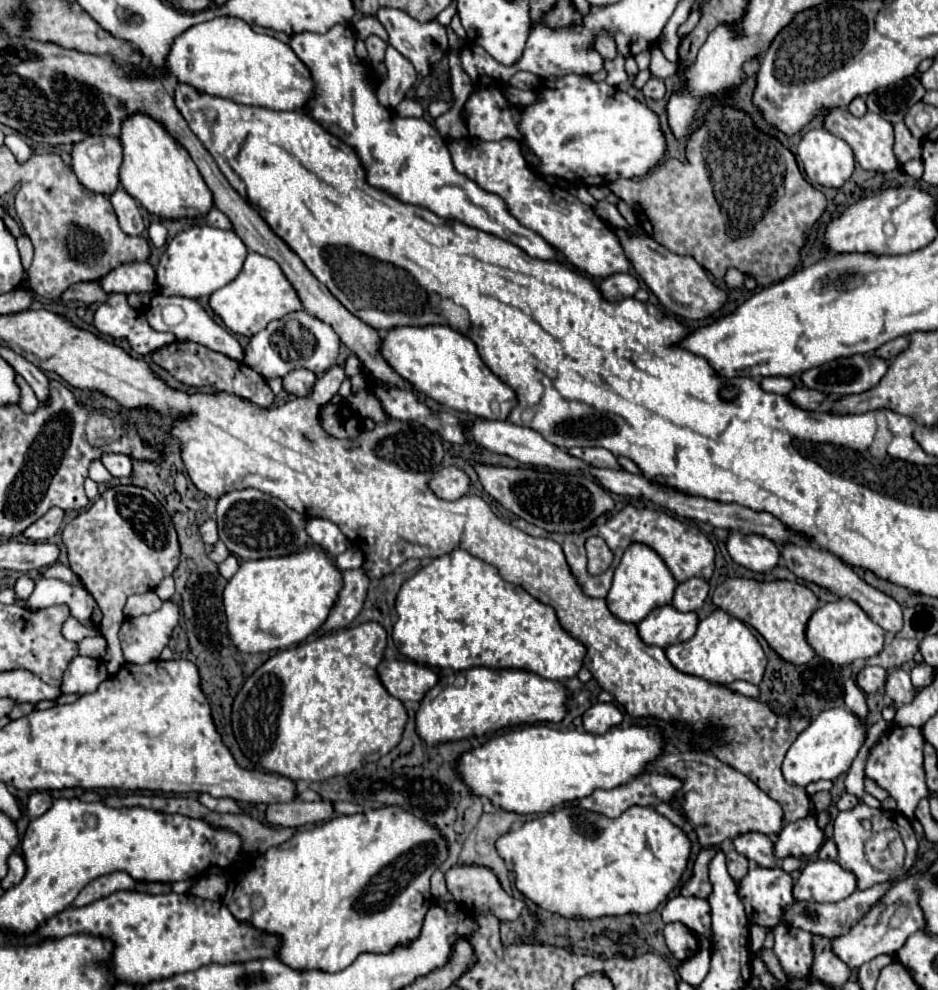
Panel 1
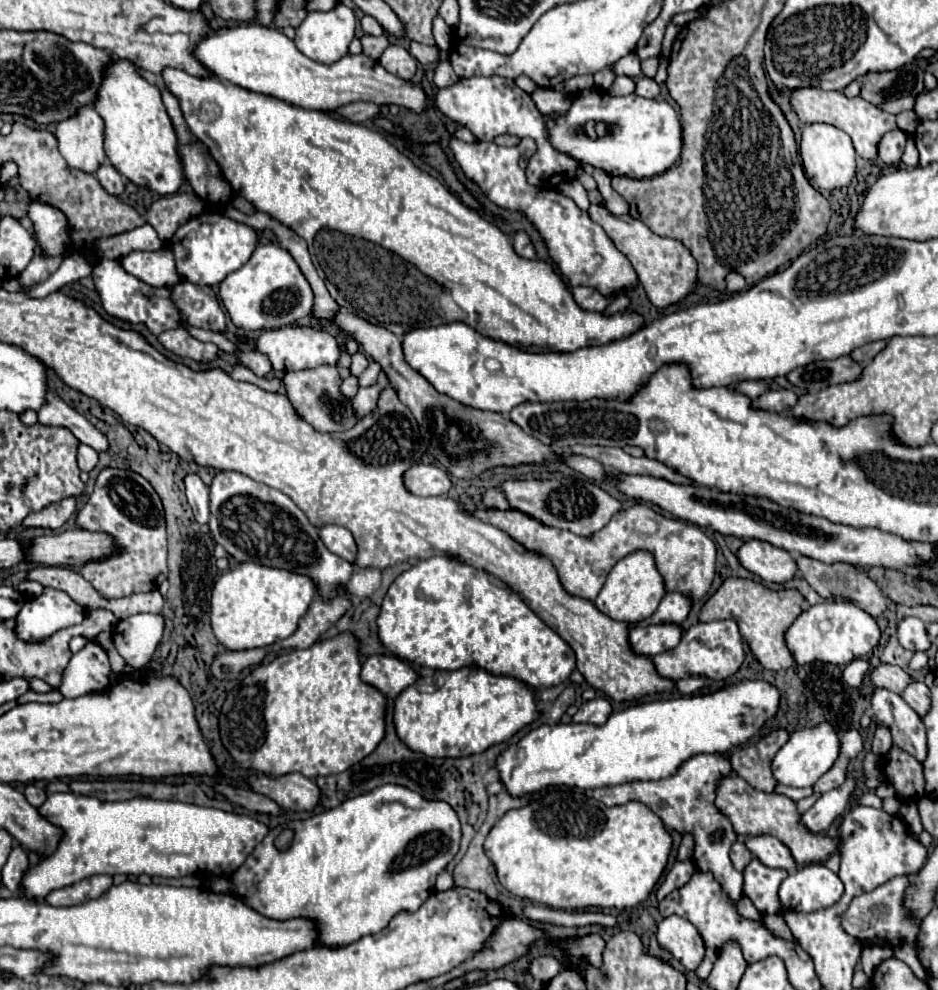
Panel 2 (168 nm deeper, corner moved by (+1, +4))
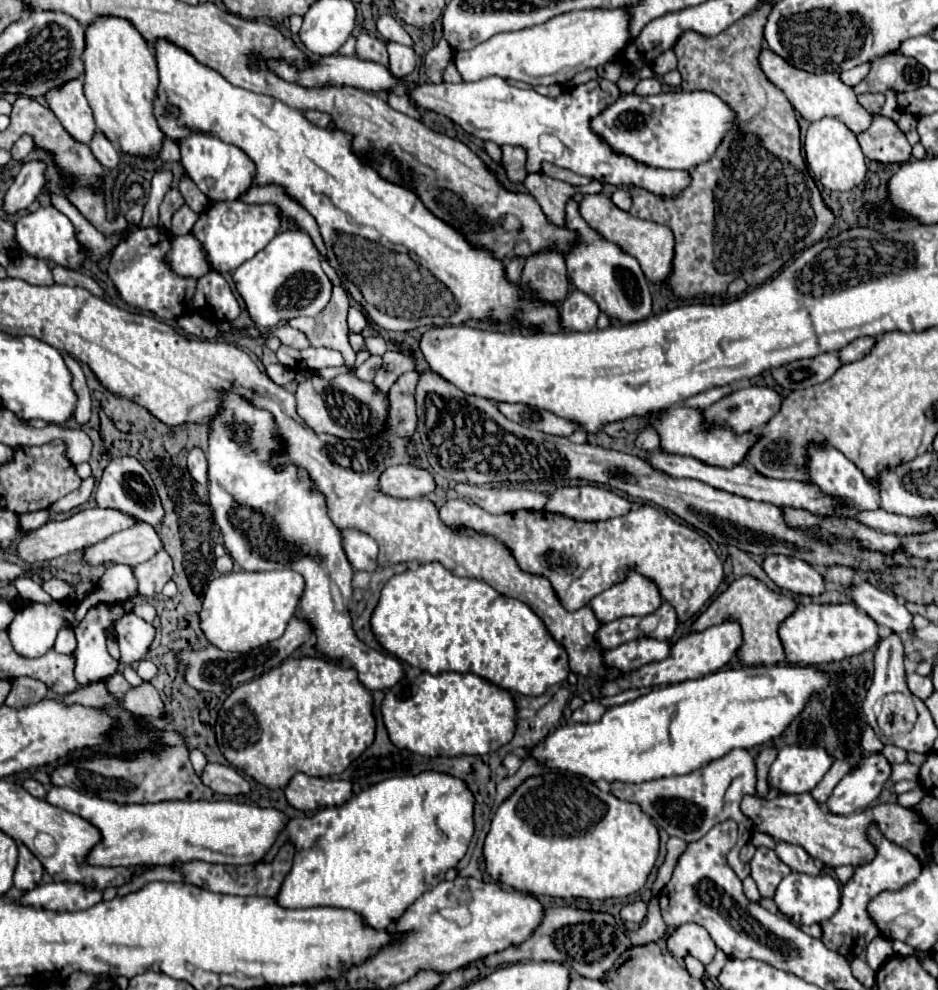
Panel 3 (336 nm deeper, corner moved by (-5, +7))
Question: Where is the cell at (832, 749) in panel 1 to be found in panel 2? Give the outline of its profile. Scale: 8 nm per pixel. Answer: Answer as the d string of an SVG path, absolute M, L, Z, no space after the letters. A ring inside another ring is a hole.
M822 721L814 727L806 727L792 733L788 743L776 753L772 761L772 771L780 785L812 787L826 771L832 769L838 755L840 755L840 737L838 737L836 725L830 721Z

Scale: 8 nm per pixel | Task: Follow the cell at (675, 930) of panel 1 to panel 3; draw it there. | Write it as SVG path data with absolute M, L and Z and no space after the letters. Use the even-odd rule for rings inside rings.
M684 924L676 928L666 940L668 940L668 950L676 958L684 958L686 954L692 954L704 966L710 964L716 954L716 944L712 942L710 934L698 924Z

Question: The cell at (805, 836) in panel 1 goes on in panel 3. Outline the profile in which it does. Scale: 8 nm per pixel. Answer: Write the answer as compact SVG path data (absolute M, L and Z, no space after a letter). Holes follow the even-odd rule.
M872 754L860 760L832 790L828 798L828 810L834 814L852 814L874 802L884 782L890 778L892 766L882 754Z

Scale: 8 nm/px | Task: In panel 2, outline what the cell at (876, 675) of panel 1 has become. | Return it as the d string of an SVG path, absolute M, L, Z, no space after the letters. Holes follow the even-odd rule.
M886 663L870 669L868 679L876 689L888 689L894 693L902 693L906 683L912 681L912 677L904 669L900 669L896 665L886 665Z

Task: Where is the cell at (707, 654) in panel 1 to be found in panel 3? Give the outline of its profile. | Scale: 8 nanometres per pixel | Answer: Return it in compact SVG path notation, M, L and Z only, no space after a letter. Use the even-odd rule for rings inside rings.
M722 622L718 626L706 628L704 632L690 632L672 644L666 660L646 664L646 666L642 666L630 674L622 674L622 676L612 678L612 680L602 678L600 692L604 696L612 696L612 694L620 694L620 692L630 690L630 688L642 688L642 686L644 688L658 688L658 686L678 684L684 680L694 680L694 678L712 674L712 672L720 670L736 654L740 644L742 644L742 630L736 622Z

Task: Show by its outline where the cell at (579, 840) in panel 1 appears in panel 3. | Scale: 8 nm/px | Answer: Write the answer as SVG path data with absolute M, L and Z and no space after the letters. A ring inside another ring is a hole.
M560 770L526 778L496 810L490 832L484 840L486 872L492 880L534 896L606 900L638 892L658 858L658 828L640 812L638 804L622 802L610 792L602 792L584 776Z

